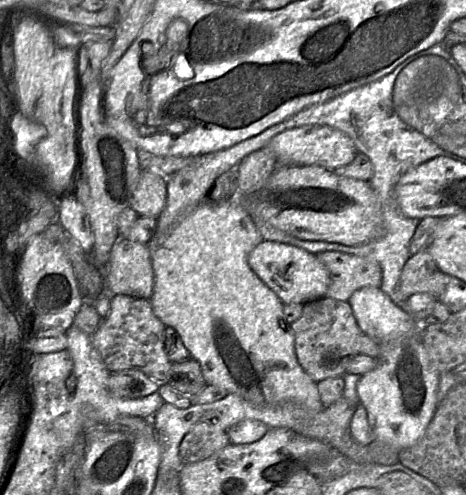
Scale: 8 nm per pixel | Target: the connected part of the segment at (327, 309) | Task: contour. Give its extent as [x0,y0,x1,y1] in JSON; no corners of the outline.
[290,297,362,383]

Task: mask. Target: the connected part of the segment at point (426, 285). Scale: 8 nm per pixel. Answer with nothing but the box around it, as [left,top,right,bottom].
[391,249,449,304]

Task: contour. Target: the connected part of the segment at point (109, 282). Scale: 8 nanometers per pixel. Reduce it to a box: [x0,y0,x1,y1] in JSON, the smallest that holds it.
[102,238,154,300]

